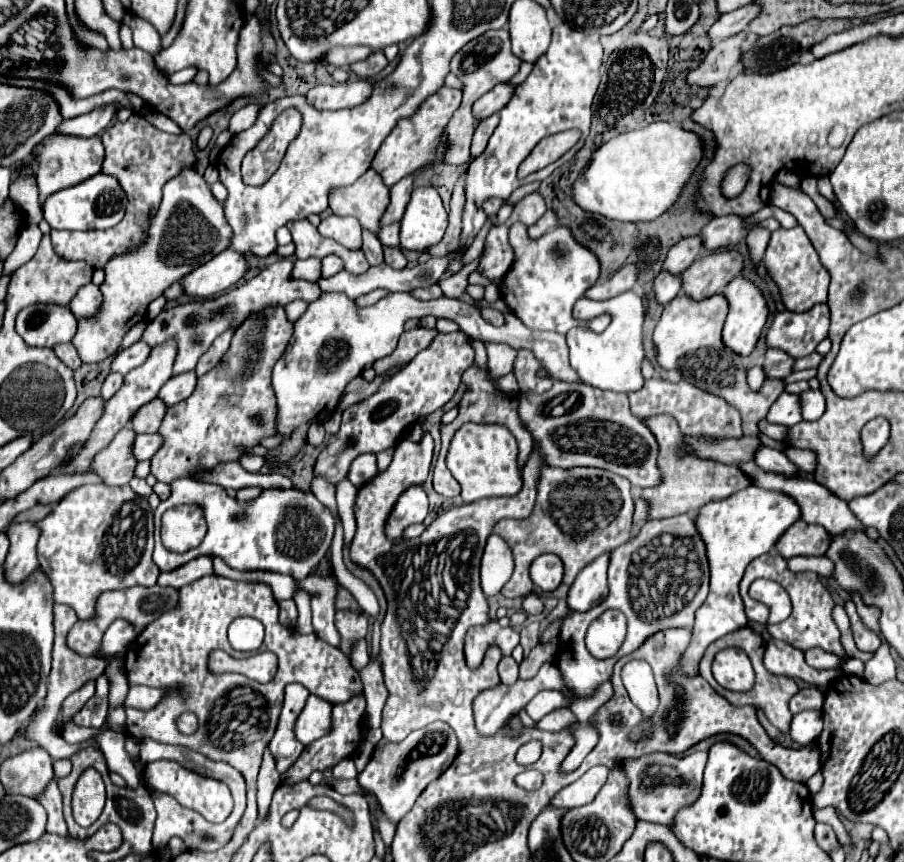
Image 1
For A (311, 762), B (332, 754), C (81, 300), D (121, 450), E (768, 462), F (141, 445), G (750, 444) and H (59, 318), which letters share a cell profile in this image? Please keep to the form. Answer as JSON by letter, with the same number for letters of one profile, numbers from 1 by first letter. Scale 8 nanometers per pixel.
{"A":1,"B":1,"C":2,"D":3,"E":4,"F":5,"G":6,"H":7}

